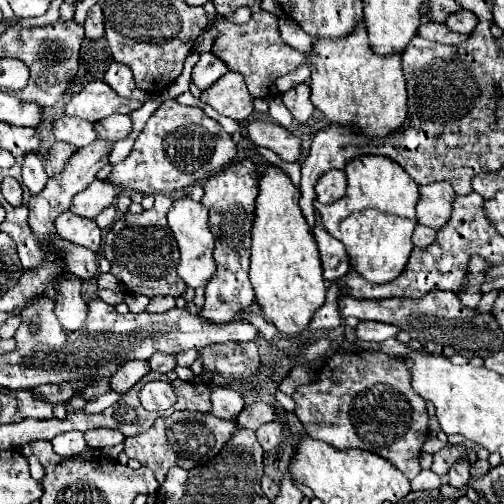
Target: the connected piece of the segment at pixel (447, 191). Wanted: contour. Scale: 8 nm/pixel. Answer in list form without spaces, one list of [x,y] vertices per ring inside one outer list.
[[[432,182],[428,186],[420,186],[420,200],[416,206],[418,224],[440,230],[452,212],[454,190],[448,182]]]

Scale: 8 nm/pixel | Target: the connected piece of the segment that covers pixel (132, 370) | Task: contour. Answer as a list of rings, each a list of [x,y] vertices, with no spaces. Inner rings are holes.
[[[136,360],[128,362],[110,378],[110,386],[112,386],[112,390],[122,394],[122,392],[130,390],[138,380],[142,380],[148,372],[150,372],[148,362],[136,362]]]

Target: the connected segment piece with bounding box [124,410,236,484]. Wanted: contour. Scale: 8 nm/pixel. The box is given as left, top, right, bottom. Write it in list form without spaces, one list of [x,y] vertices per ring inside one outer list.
[[[178,410],[166,418],[158,418],[150,430],[146,430],[134,438],[126,438],[124,452],[128,458],[136,458],[136,460],[140,460],[142,466],[150,468],[154,472],[158,484],[162,484],[166,472],[172,466],[194,468],[194,466],[200,466],[200,464],[212,460],[224,448],[224,444],[232,438],[232,432],[236,432],[234,422],[220,420],[214,414]]]

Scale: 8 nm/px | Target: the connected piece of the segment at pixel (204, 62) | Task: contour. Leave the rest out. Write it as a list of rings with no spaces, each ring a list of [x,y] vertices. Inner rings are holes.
[[[202,52],[200,60],[196,62],[196,66],[192,70],[192,80],[200,90],[206,90],[226,72],[228,72],[228,66],[214,52]]]

